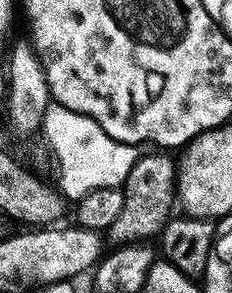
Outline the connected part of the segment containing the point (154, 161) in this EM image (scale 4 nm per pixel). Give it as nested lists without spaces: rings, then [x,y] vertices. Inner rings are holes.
[[[151,151],[148,155],[140,156],[139,162],[133,167],[133,171],[129,171],[126,181],[123,182],[121,188],[124,192],[125,207],[121,207],[121,215],[117,215],[117,220],[111,224],[109,236],[115,240],[116,246],[129,245],[132,243],[147,243],[152,239],[150,237],[158,238],[162,234],[163,229],[168,221],[172,220],[173,212],[171,208],[175,209],[177,205],[176,198],[176,166],[177,161],[173,156],[166,157],[166,152]]]

